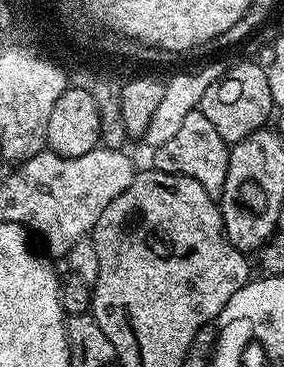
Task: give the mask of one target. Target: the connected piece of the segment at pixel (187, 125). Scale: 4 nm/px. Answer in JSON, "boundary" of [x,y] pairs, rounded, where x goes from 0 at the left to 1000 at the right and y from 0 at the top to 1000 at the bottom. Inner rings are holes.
{"boundary":[[[704,294],[680,297],[658,313],[644,313],[644,335],[630,335],[630,357],[616,357],[613,373],[588,379],[588,390],[549,398],[535,409],[535,458],[577,471],[627,471],[658,477],[729,520],[754,542],[775,540],[785,520],[785,499],[799,488],[799,444],[806,441],[810,398],[757,357],[757,346],[715,313]]]}

